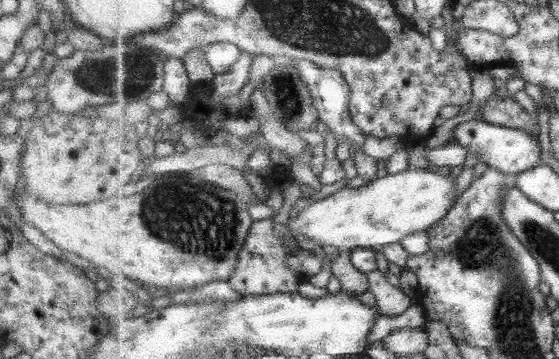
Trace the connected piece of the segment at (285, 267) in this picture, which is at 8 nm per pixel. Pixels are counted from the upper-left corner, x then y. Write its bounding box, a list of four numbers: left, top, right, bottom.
[229,219,303,296]

